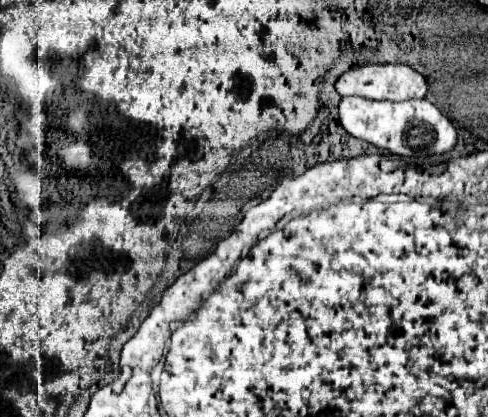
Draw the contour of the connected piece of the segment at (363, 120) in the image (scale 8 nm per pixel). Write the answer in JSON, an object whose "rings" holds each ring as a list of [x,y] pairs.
{"rings":[[[342,98],[340,102],[340,124],[348,134],[360,138],[376,148],[386,150],[400,158],[430,158],[450,152],[458,134],[452,122],[428,100],[406,100],[406,102],[372,102],[362,98]]]}

